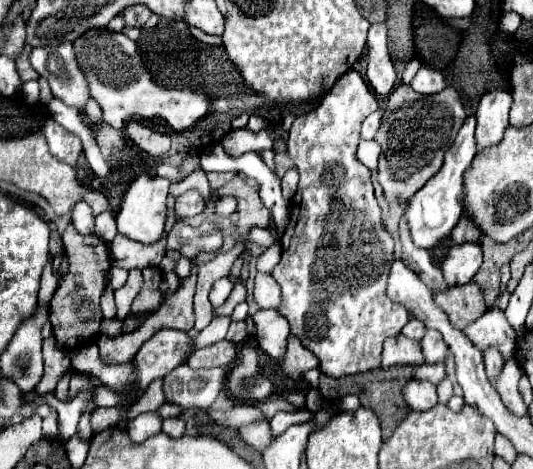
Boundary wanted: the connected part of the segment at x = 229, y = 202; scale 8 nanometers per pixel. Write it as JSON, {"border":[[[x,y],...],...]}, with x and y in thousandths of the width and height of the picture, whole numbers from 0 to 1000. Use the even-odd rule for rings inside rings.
{"border":[[[418,418],[403,435],[403,452],[407,452],[407,465],[411,469],[433,461],[441,448],[445,448],[445,422],[441,418]]]}

